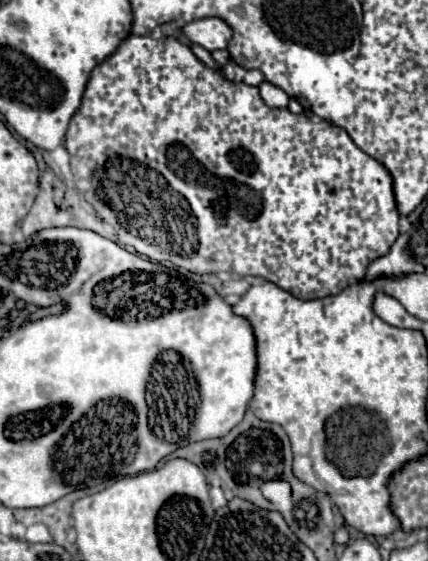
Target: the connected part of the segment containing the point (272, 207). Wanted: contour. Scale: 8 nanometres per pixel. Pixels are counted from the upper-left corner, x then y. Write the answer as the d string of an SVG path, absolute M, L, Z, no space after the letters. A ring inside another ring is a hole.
M128 35L106 61L94 67L82 105L68 125L66 149L72 159L70 163L78 191L86 197L90 205L94 205L94 209L106 223L114 225L114 229L118 231L118 239L122 243L132 245L138 253L144 253L154 261L166 259L178 267L190 269L200 275L220 271L236 275L260 275L298 299L318 299L326 295L336 295L344 287L362 281L370 263L376 257L388 253L388 249L398 237L398 211L394 203L390 173L376 159L358 149L342 127L336 127L328 121L312 123L304 113L294 115L288 109L270 109L262 101L258 87L228 81L218 71L208 69L204 63L200 63L188 45L172 37L152 39L150 35L142 37ZM226 211L232 211L232 225L226 217ZM192 217L196 221L194 229L198 239L194 251L192 251Z

